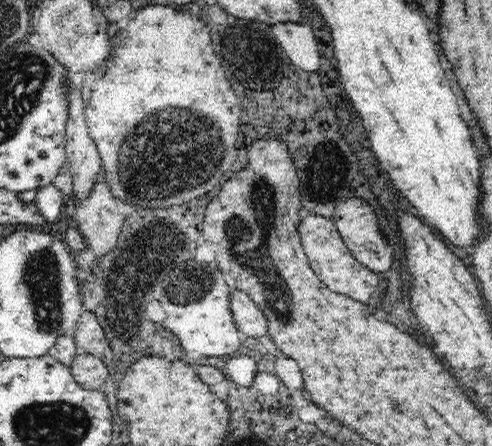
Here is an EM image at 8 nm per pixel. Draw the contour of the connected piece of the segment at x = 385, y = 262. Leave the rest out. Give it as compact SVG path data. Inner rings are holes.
M362 198L344 200L344 202L336 204L334 214L330 218L333 219L336 230L342 235L342 239L344 239L348 251L352 253L352 257L356 258L359 263L364 264L364 267L368 267L371 272L376 272L380 276L390 271L392 264L394 264L394 250L386 237L382 235L380 226L378 226L378 216L368 202L364 202Z

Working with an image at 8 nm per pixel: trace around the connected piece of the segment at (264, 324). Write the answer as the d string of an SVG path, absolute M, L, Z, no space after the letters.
M231 291L231 312L243 337L257 340L259 336L268 336L268 319L248 294Z

